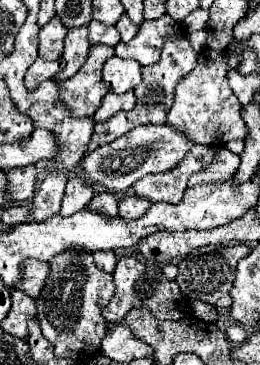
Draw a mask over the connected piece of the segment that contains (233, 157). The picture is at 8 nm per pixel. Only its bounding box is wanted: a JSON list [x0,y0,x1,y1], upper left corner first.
[188,146,240,186]

